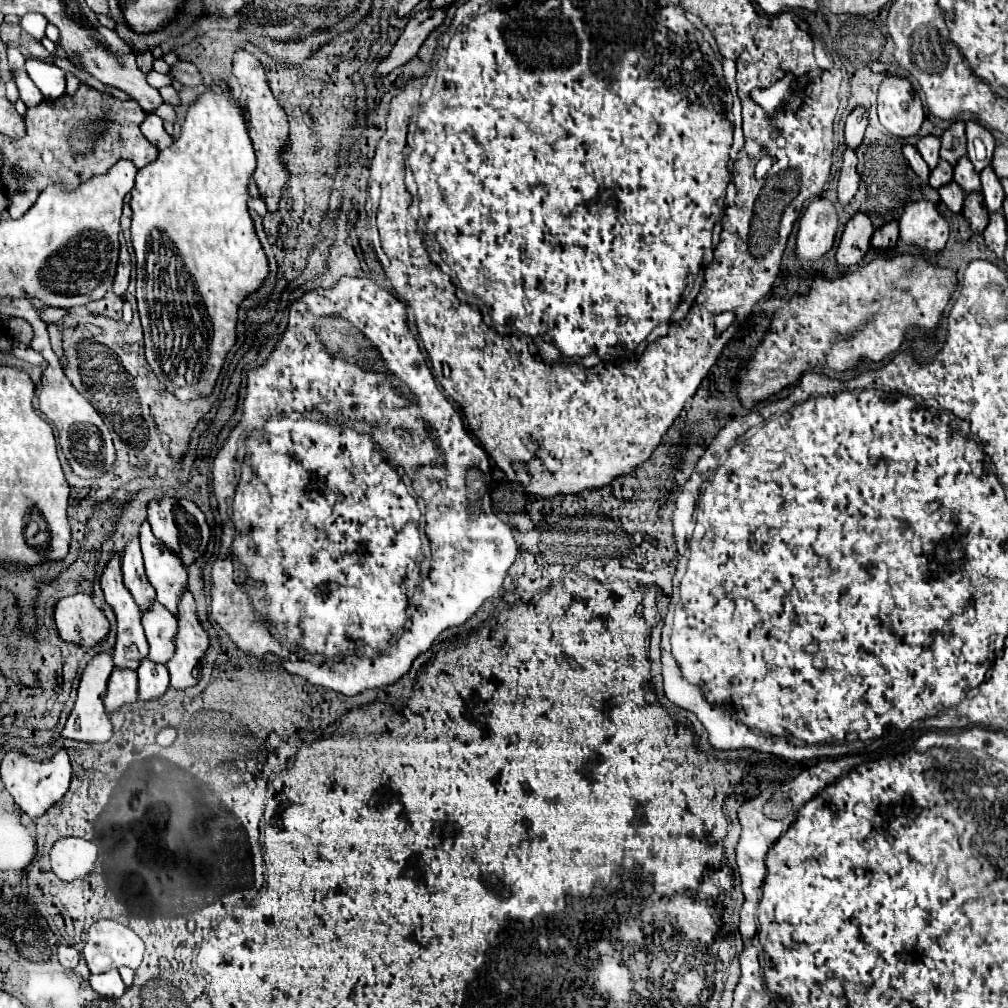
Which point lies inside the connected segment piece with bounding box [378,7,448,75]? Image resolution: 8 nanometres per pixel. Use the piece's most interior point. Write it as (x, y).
(420, 25)

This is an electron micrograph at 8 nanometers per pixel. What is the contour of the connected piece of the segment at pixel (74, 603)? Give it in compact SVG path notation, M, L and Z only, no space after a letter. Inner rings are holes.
M84 593L60 599L54 617L60 637L84 649L92 649L100 641L106 641L110 633L108 619L92 603L92 597Z

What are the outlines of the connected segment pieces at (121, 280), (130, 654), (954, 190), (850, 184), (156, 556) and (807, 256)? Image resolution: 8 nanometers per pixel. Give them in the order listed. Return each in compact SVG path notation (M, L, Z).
M122 245L120 249L120 261L118 261L118 271L116 271L116 277L114 277L114 295L116 297L124 297L126 289L128 289L128 283L130 283L130 253L126 249L126 245Z
M114 555L110 559L110 563L106 565L102 577L100 577L100 585L102 591L106 595L108 605L114 609L116 619L118 619L118 639L116 639L116 649L114 649L114 667L116 669L138 669L138 665L142 663L142 659L148 655L148 643L146 643L146 635L142 629L142 613L138 609L138 605L134 605L134 599L130 597L130 593L126 593L126 587L122 585L122 569L120 569L120 557Z
M948 183L946 187L940 187L938 189L938 193L940 193L940 199L948 205L948 209L950 211L954 211L954 213L960 213L960 209L962 209L962 203L964 203L964 197L966 197L966 191L962 191L962 189L958 189L958 183Z
M846 149L844 151L844 163L842 163L842 171L840 171L840 181L838 181L838 201L842 205L850 203L854 193L858 191L858 173L856 173L856 151L854 149Z
M144 521L140 527L140 545L148 581L156 591L156 601L176 617L178 601L186 591L186 567L182 561L178 561L178 557L174 557L174 553L168 553L168 549L158 545L158 539L150 533L148 521Z
M814 197L800 219L800 231L796 239L796 255L804 263L820 259L832 249L838 229L838 213L832 201Z

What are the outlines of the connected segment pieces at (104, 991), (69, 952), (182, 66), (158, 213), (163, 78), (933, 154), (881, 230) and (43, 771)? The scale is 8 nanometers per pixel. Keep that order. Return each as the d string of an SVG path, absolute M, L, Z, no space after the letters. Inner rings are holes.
M108 971L108 973L102 973L102 975L90 975L90 985L102 997L114 997L116 999L126 991L118 971Z
M60 945L58 947L58 959L64 967L76 967L80 961L80 953L68 945Z
M178 61L172 67L172 79L182 83L184 87L200 87L204 83L202 73L192 63L188 63L188 61Z
M210 87L188 109L180 137L158 159L138 169L132 189L130 239L136 255L136 301L144 331L144 355L158 381L180 401L212 393L224 359L236 343L240 303L256 293L270 269L248 213L248 183L256 159L246 133L240 105L230 91L222 95Z
M152 70L150 73L147 73L145 75L148 84L158 90L162 87L172 84L172 79L170 76L158 73L154 70Z
M926 135L926 137L918 139L916 149L920 151L920 155L922 155L924 161L928 163L928 167L934 169L934 165L936 165L938 159L940 159L940 155L938 155L938 151L940 151L940 139L934 137L934 135Z
M890 221L882 227L878 227L872 235L872 247L894 249L896 241L898 241L898 221Z
M66 749L58 751L50 761L44 761L44 763L38 763L18 751L6 753L2 761L2 783L8 789L8 793L14 797L14 803L30 819L42 817L48 809L52 809L66 795L70 787L70 777L72 777L72 767L70 767Z

